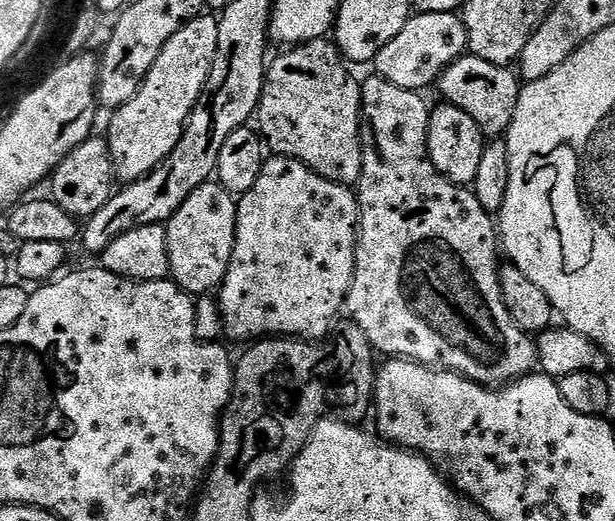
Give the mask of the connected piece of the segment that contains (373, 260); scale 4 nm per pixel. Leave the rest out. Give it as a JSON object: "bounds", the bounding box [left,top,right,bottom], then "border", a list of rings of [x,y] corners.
{"bounds":[345,74,536,386],"border":[[[371,74],[360,84],[362,95],[362,173],[356,185],[358,198],[358,230],[354,242],[354,273],[350,289],[346,295],[345,311],[368,338],[371,349],[386,358],[405,358],[419,360],[422,364],[447,368],[450,372],[458,372],[477,384],[487,386],[505,386],[520,376],[533,373],[536,368],[536,344],[527,333],[518,327],[517,322],[508,314],[504,306],[504,298],[498,281],[500,259],[500,236],[496,231],[496,220],[491,213],[480,206],[473,191],[469,187],[453,184],[447,176],[442,176],[430,161],[426,149],[426,134],[430,121],[431,109],[421,100],[421,95],[412,90],[404,90],[384,77]]]}

